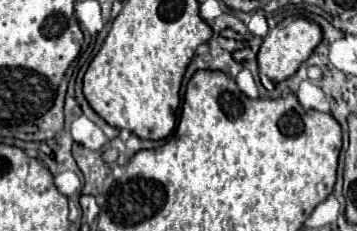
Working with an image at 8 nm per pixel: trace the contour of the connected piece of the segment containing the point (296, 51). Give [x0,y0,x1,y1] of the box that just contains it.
[257,17,322,91]

